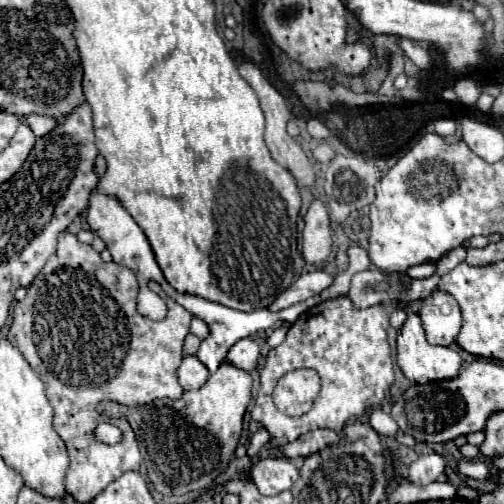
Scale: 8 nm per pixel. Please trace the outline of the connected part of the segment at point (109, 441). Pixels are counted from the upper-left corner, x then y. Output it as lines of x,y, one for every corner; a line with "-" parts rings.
102,421
102,423
98,423
98,427
94,429
94,437
96,437
98,441
106,443
106,445
116,445
116,443
122,441
122,431
120,431
116,425

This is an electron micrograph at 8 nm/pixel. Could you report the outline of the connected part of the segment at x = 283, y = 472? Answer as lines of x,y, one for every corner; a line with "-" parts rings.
268,457
254,459
246,475
254,481
262,495
276,495
290,489
298,481
300,469
288,457

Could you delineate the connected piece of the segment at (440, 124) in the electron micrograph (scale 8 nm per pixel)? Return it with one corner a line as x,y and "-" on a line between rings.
440,118
434,125
436,125
436,133
438,133
440,137
454,135
456,131
456,122
449,118

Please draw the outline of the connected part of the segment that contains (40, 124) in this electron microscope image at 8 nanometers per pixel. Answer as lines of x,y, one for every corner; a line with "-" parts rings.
28,115
28,127
34,131
36,137
48,135
58,125
58,119
44,117
44,115

